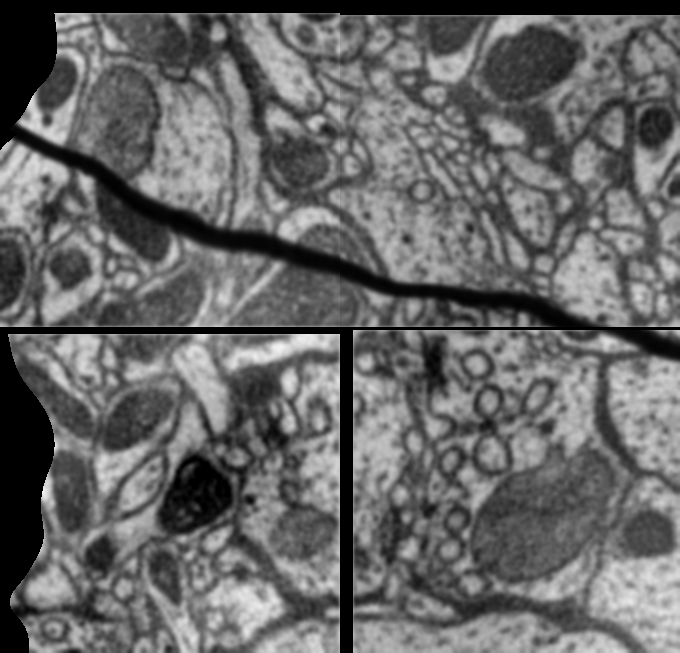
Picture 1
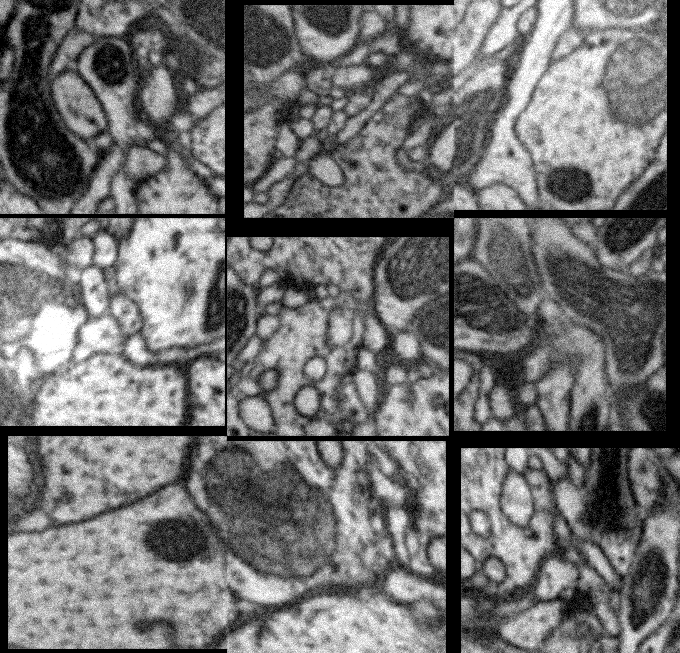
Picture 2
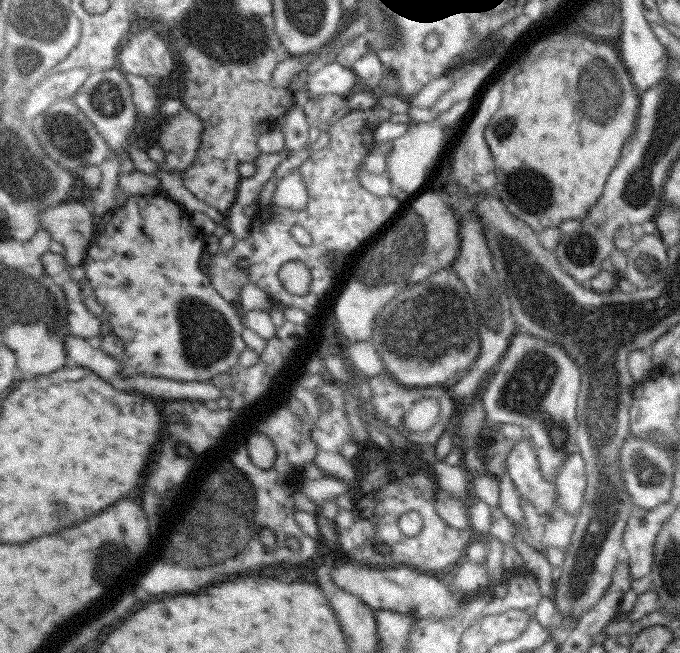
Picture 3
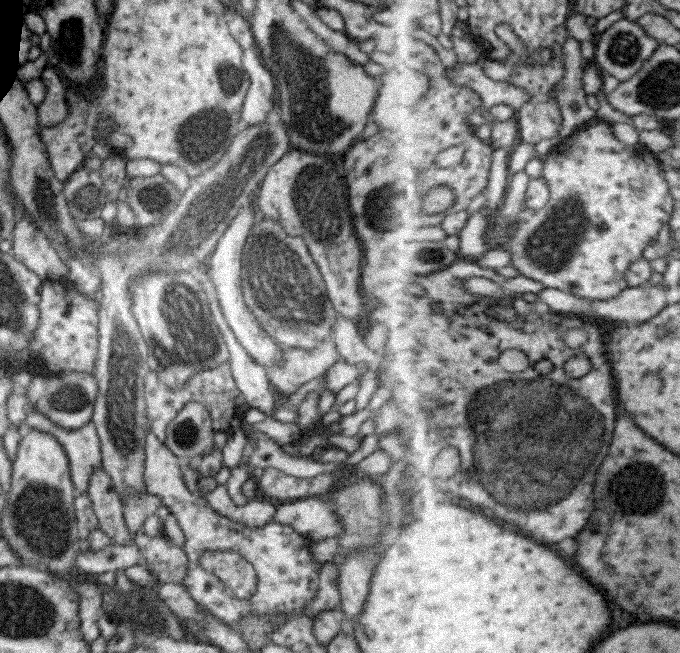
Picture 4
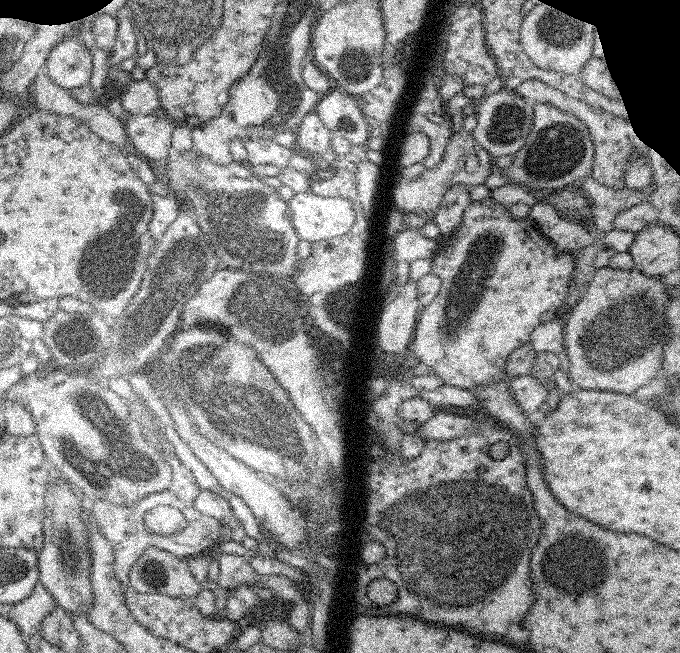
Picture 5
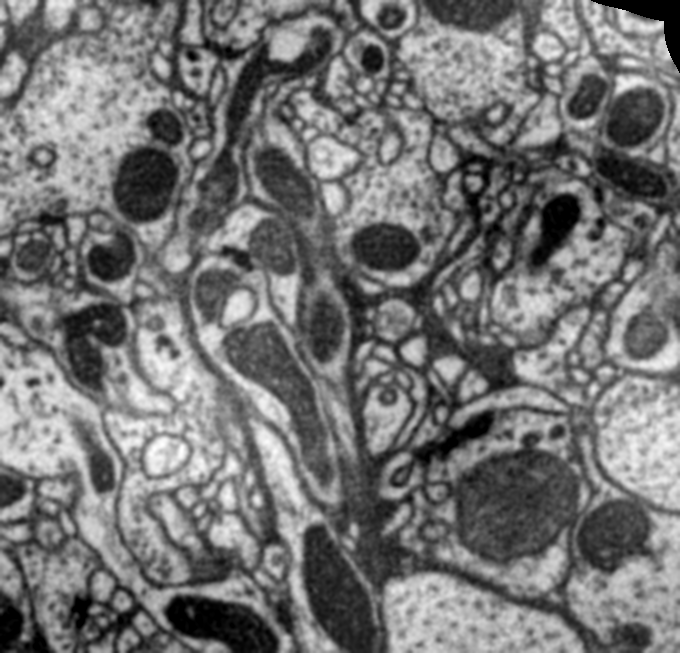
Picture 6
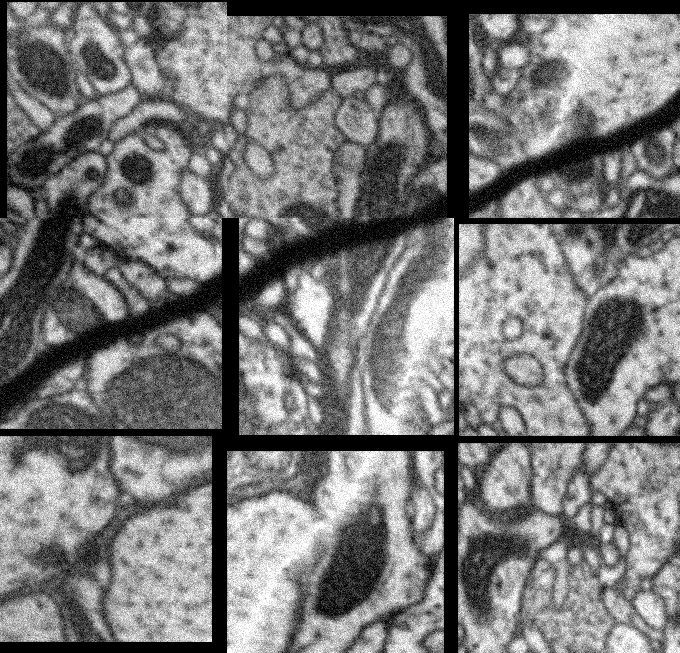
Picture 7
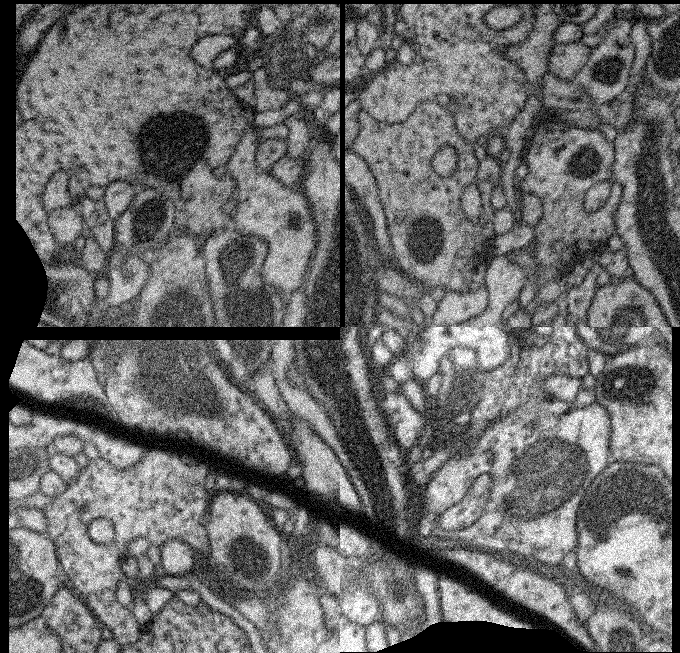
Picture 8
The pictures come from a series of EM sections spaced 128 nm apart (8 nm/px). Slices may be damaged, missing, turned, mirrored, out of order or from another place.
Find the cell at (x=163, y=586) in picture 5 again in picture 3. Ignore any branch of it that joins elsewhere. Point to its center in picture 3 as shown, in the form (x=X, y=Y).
(x=524, y=470)

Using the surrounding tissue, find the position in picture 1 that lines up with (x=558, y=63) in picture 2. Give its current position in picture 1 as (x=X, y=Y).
(x=193, y=88)

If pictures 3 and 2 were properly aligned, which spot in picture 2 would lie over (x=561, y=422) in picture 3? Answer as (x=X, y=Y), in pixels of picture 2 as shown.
(x=588, y=384)

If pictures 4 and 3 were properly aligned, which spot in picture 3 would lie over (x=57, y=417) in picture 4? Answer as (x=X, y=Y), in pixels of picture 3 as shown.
(x=671, y=501)

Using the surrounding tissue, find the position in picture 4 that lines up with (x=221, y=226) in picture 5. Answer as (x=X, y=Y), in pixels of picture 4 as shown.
(x=309, y=104)

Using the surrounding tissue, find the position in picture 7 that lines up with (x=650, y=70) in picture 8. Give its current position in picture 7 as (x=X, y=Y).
(x=60, y=70)

